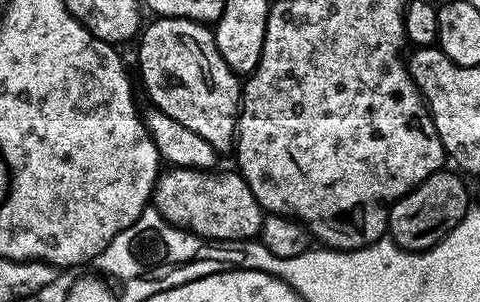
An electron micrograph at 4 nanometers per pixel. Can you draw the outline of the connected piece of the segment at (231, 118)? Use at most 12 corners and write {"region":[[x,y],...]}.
{"region":[[145,24],[149,102],[225,153],[242,87],[213,30]]}

